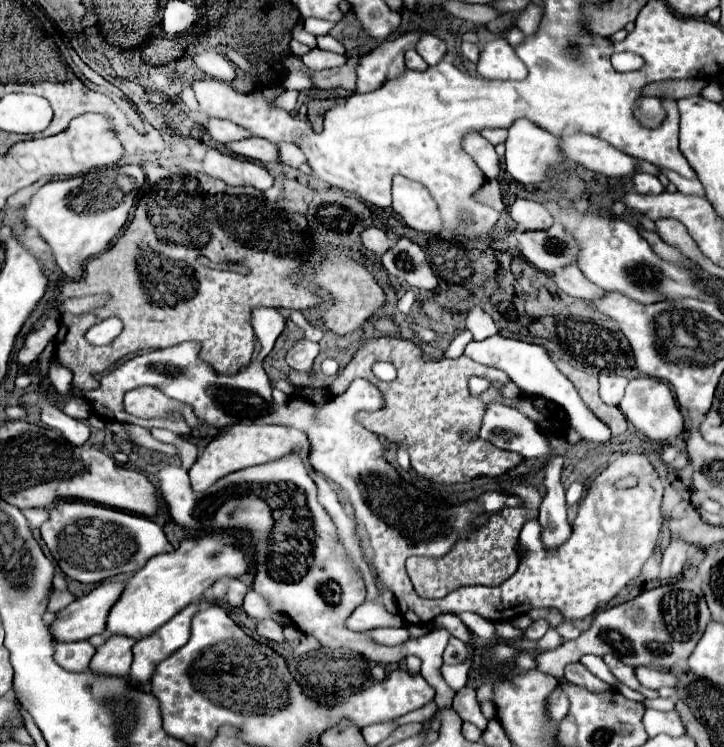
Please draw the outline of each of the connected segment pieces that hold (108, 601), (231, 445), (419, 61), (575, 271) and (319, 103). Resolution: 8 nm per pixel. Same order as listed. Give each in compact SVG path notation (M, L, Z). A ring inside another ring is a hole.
M105 582L101 586L97 586L93 592L77 598L75 602L71 602L67 608L59 610L53 624L49 624L49 632L51 638L55 642L77 642L77 640L87 640L93 634L103 634L105 630L105 620L107 614L111 610L111 606L117 602L119 594L123 592L123 582Z
M233 424L233 426L227 426L217 434L217 438L213 438L205 446L203 454L191 466L191 470L189 470L191 488L193 488L193 492L201 492L231 472L275 460L275 458L291 452L295 446L301 446L301 456L307 460L311 446L309 446L305 432L299 432L297 428L287 428L287 426L279 426L279 424L265 424L265 426L263 424Z
M415 50L406 51L404 58L407 68L411 68L411 70L425 70L425 60Z
M571 264L559 272L553 272L553 280L565 294L569 294L573 298L589 300L589 298L597 298L601 294L601 288L595 286L593 282L589 282L575 264Z
M335 98L335 100L311 100L307 106L309 106L309 112L307 112L307 116L309 116L309 122L311 122L311 126L313 126L313 130L315 132L321 132L321 128L323 128L323 114L331 108L331 106L335 106L339 102L339 98Z

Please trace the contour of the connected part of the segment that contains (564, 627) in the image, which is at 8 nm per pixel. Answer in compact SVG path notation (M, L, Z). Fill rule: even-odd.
M563 622L557 630L559 630L559 634L561 634L565 640L575 640L575 638L581 634L581 630L579 630L573 622Z

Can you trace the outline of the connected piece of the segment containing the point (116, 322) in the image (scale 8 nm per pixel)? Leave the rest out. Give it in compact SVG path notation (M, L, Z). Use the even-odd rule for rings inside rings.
M107 318L99 324L95 324L93 328L89 328L87 332L87 340L95 346L103 346L103 344L109 344L119 332L121 332L123 324L119 318Z

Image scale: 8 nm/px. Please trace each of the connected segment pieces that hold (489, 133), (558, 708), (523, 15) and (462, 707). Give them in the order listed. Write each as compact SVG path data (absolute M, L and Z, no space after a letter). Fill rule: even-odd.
M493 128L493 130L483 130L483 138L487 138L493 146L495 144L503 144L507 138L507 130L505 128Z
M555 690L549 696L549 714L551 714L551 718L553 720L563 720L567 710L569 710L569 700L567 700L565 692L563 690Z
M529 4L523 12L517 14L517 20L515 20L515 26L521 28L521 32L525 36L533 36L537 30L539 30L539 22L541 22L541 8L535 6L535 4Z
M465 686L461 688L455 698L453 698L453 710L463 718L463 720L469 720L473 722L479 730L485 728L487 724L487 718L481 714L481 708L479 708L479 702L475 698L475 690Z

